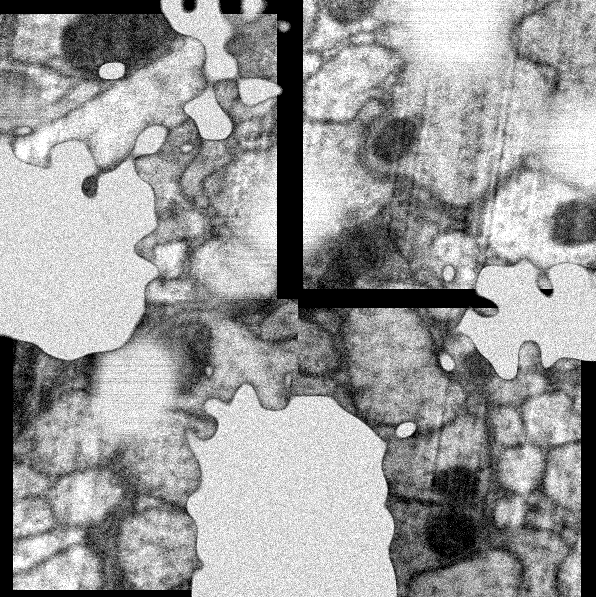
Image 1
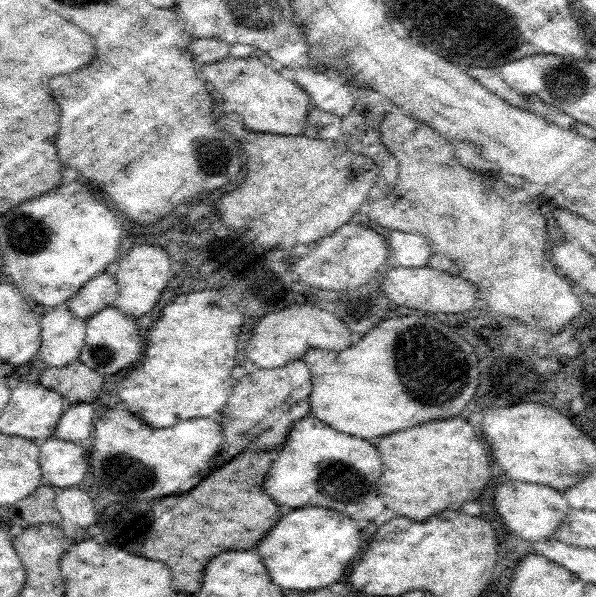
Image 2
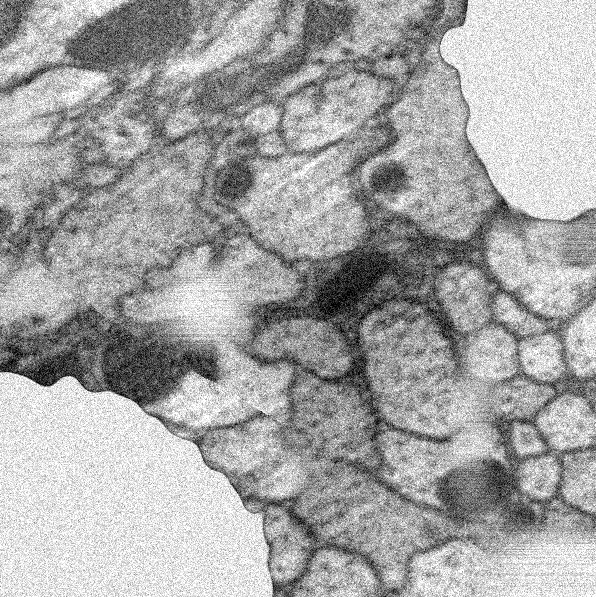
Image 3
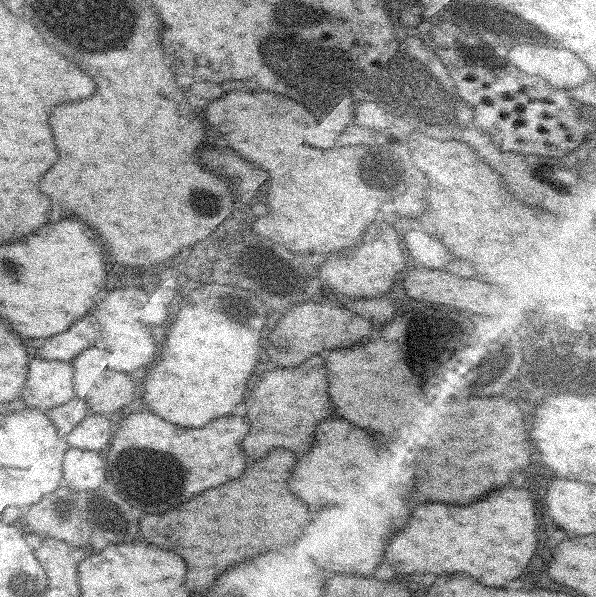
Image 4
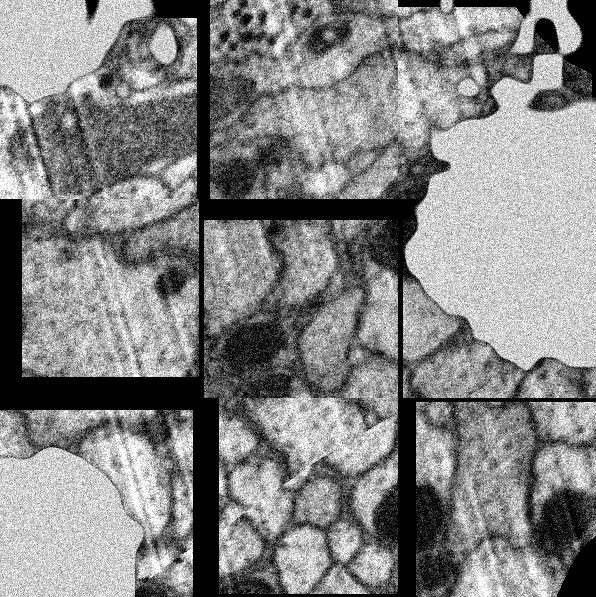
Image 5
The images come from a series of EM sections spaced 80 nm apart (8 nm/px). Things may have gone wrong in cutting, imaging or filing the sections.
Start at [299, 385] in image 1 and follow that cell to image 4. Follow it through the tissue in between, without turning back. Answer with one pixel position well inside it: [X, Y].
[286, 406]

